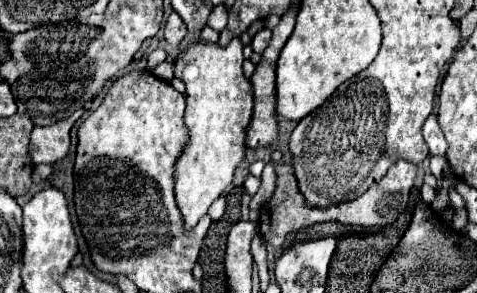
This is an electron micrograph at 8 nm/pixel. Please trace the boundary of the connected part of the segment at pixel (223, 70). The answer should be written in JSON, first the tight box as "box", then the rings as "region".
{"box":[175,39,253,229],"region":[[[233,39],[227,49],[215,43],[191,43],[175,63],[175,77],[187,87],[185,125],[191,131],[189,145],[177,161],[175,175],[175,197],[187,229],[195,227],[195,223],[207,215],[211,203],[233,181],[235,167],[245,155],[243,131],[253,113],[253,87],[249,79],[243,77],[241,65],[243,45],[239,39]]]}

